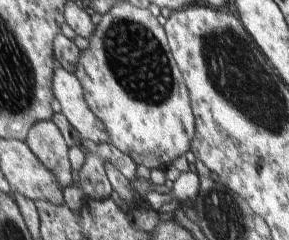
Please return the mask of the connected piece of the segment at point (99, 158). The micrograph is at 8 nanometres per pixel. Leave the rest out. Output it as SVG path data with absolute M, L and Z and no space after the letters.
M110 143L88 144L81 148L85 162L80 169L78 185L84 192L84 200L107 199L115 196L113 185L105 165L111 161L129 181L137 181L137 163L131 155Z

